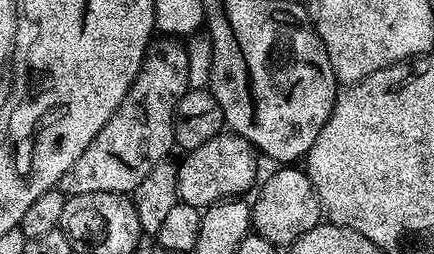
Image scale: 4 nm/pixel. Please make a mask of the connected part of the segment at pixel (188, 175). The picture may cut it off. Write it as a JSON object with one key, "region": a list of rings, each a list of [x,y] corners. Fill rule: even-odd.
{"region":[[[217,135],[207,141],[205,145],[190,151],[184,158],[186,158],[185,161],[177,164],[177,199],[187,206],[195,206],[204,210],[209,205],[226,198],[240,197],[245,194],[241,192],[247,191],[249,187],[252,189],[258,183],[258,157],[242,136]]]}

